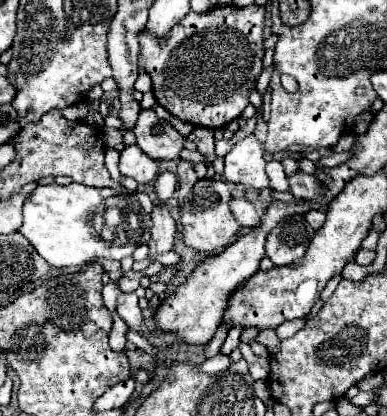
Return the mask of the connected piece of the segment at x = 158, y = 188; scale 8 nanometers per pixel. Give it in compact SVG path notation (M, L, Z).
M161 172L157 176L157 180L155 180L155 192L157 192L159 202L171 198L173 192L175 192L175 188L177 188L177 178L175 178L173 172Z

